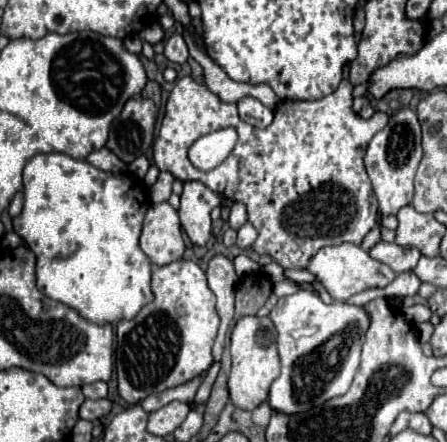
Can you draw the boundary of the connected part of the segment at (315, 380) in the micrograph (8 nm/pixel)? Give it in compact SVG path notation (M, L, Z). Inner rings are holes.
M301 289L293 295L281 297L269 317L277 329L281 357L281 375L273 381L269 391L271 409L287 415L301 413L347 393L359 367L361 345L371 321L365 307L349 305L345 301L323 303L311 289ZM299 329L305 329L305 335L293 337Z

